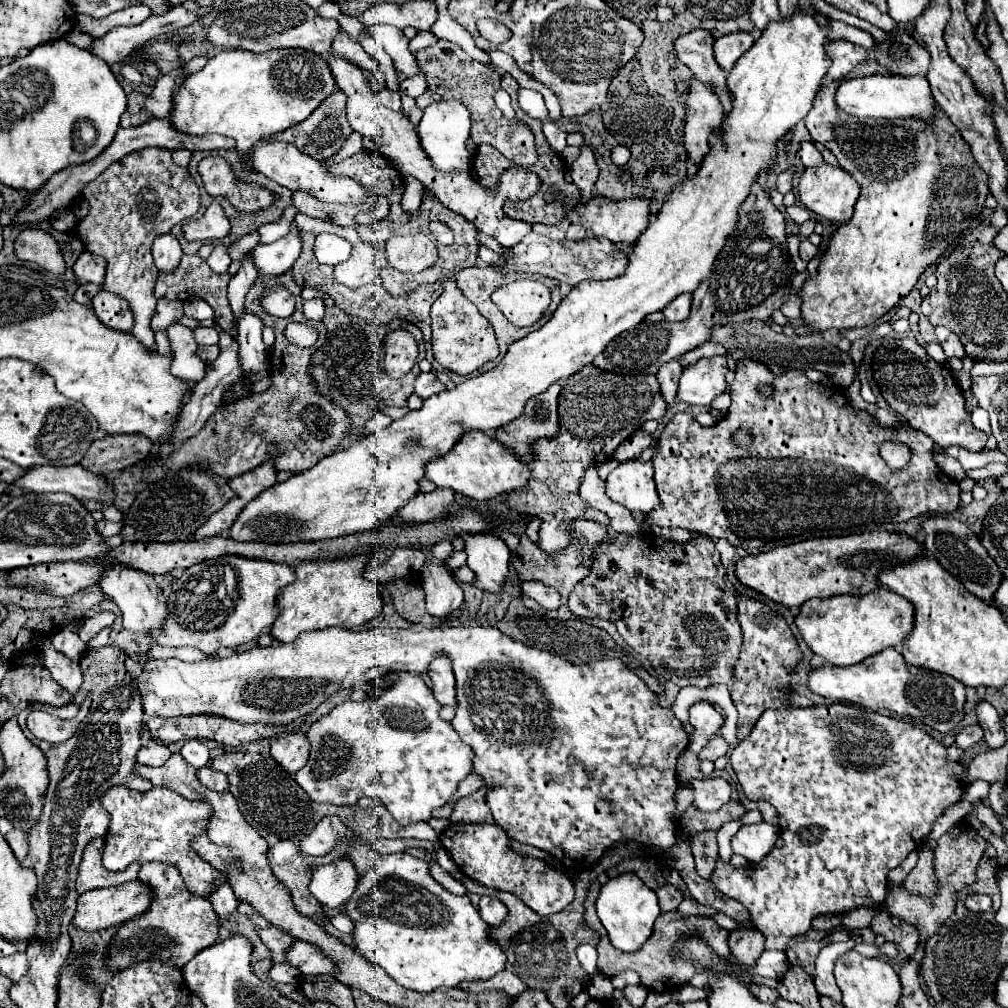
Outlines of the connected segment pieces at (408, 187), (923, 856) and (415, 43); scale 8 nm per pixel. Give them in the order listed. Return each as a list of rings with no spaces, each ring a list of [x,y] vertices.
[[[415,177],[403,179],[404,193],[402,197],[402,208],[407,212],[419,209],[422,200],[423,189],[420,189],[420,182]]]
[[[921,846],[919,848],[919,862],[913,868],[913,872],[905,878],[903,888],[907,888],[907,892],[923,896],[923,890],[929,890],[927,896],[933,896],[935,888],[937,888],[937,880],[933,880],[933,850],[929,846]]]
[[[417,32],[417,36],[411,40],[411,50],[413,52],[417,52],[417,50],[423,50],[425,46],[431,46],[431,44],[435,44],[437,42],[437,38],[431,34],[431,32]]]

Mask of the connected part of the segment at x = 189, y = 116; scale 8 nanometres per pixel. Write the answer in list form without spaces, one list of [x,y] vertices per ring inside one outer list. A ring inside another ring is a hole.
[[[223,50],[209,58],[203,70],[191,74],[175,92],[175,108],[171,112],[171,122],[177,130],[187,134],[223,134],[237,142],[237,152],[245,158],[251,146],[259,138],[269,138],[283,132],[299,122],[303,122],[331,92],[337,84],[327,68],[327,62],[315,52],[303,50],[271,50],[263,54],[253,54],[249,50]]]

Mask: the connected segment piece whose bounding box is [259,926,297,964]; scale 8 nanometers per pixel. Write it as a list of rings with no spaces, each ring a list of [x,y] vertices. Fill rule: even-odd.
[[[269,926],[259,932],[263,944],[273,952],[273,964],[285,964],[287,962],[287,952],[291,950],[291,944],[297,942],[295,936],[289,932],[283,932],[277,926]]]

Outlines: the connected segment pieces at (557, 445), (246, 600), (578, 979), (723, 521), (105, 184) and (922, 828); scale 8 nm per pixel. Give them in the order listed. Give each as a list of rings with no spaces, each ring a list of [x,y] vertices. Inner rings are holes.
[[[589,364],[575,372],[575,376],[561,380],[561,386],[559,420],[565,422],[559,422],[557,436],[535,440],[534,455],[528,462],[531,471],[528,484],[505,496],[507,508],[543,520],[538,546],[550,555],[559,554],[576,541],[574,534],[566,529],[569,522],[587,518],[605,526],[609,524],[603,512],[591,510],[591,506],[579,496],[585,470],[597,466],[597,462],[613,458],[617,446],[627,436],[637,432],[645,420],[663,418],[667,410],[655,376],[617,376]]]
[[[223,556],[219,560],[195,564],[171,584],[167,600],[169,616],[163,632],[157,636],[157,644],[169,648],[193,646],[205,654],[215,654],[219,648],[235,650],[257,638],[275,622],[275,598],[291,582],[295,582],[295,574],[287,564],[241,560],[237,556]]]
[[[459,870],[451,872],[455,878],[459,878],[461,882],[465,882],[467,890],[473,894],[487,894],[487,896],[497,896],[497,898],[505,898],[505,906],[509,910],[507,918],[505,918],[505,926],[499,928],[489,928],[489,936],[501,946],[501,950],[507,956],[505,962],[505,970],[515,972],[525,984],[527,990],[539,990],[539,988],[583,988],[585,982],[585,970],[581,968],[579,960],[577,960],[577,946],[579,944],[597,944],[599,936],[589,930],[587,926],[583,926],[583,902],[587,896],[587,882],[597,878],[597,870],[585,870],[581,874],[577,874],[575,880],[575,900],[557,914],[551,916],[539,916],[535,914],[529,906],[525,906],[517,896],[509,894],[509,892],[493,892],[477,882],[469,882]]]
[[[741,360],[737,362],[737,374],[735,374],[735,380],[731,384],[731,398],[733,398],[733,404],[727,412],[727,416],[713,424],[713,426],[701,426],[691,414],[683,414],[683,412],[677,412],[669,422],[667,426],[663,428],[661,432],[661,438],[657,442],[657,452],[653,456],[653,466],[655,466],[655,482],[657,482],[657,492],[659,492],[659,506],[655,506],[655,510],[651,510],[649,514],[645,514],[645,522],[649,526],[669,526],[669,528],[685,528],[685,530],[691,530],[691,532],[701,532],[701,534],[707,534],[711,538],[725,538],[729,544],[733,546],[739,546],[739,548],[745,548],[745,550],[751,550],[751,548],[757,548],[759,552],[767,552],[769,548],[777,548],[777,546],[787,546],[787,544],[795,544],[795,542],[803,542],[803,540],[809,540],[809,538],[821,538],[821,536],[835,536],[833,532],[835,530],[847,530],[847,528],[853,528],[853,526],[861,526],[861,524],[881,524],[881,522],[907,522],[915,516],[921,516],[921,514],[935,514],[935,512],[953,512],[959,504],[959,486],[957,482],[953,482],[947,474],[941,472],[941,468],[935,464],[933,460],[933,452],[935,452],[935,442],[919,432],[919,430],[913,430],[909,426],[897,426],[897,428],[881,428],[879,422],[869,416],[865,410],[857,410],[851,406],[851,402],[845,398],[845,392],[841,388],[835,388],[835,386],[827,386],[827,384],[821,384],[821,382],[811,382],[803,370],[789,370],[785,372],[783,376],[775,378],[767,366],[763,366],[761,362],[755,362],[755,360]],[[761,382],[771,382],[775,386],[775,396],[769,400],[769,402],[761,402],[759,400],[759,394],[757,394],[757,384]],[[737,428],[743,428],[743,430],[749,430],[753,434],[753,446],[751,448],[737,448],[735,442],[731,440],[731,434],[737,430]],[[885,440],[897,440],[897,442],[905,442],[911,446],[913,450],[913,456],[911,456],[911,462],[909,466],[893,472],[885,466],[885,462],[881,460],[879,456],[879,444],[885,442]]]
[[[143,148],[113,162],[83,190],[89,202],[89,214],[79,220],[77,234],[85,250],[107,260],[107,276],[103,286],[123,296],[133,310],[133,334],[147,348],[155,348],[149,320],[155,310],[153,286],[157,266],[151,256],[151,244],[157,234],[169,232],[177,222],[191,218],[199,210],[199,190],[187,168],[171,160],[167,148]]]
[[[851,704],[765,710],[761,714],[761,718],[757,720],[757,724],[753,726],[751,734],[733,748],[731,766],[733,766],[733,772],[737,776],[737,782],[741,784],[741,788],[749,800],[767,800],[769,804],[773,804],[777,808],[779,822],[783,822],[783,846],[773,848],[759,864],[745,864],[739,868],[735,868],[729,862],[723,862],[719,858],[715,864],[711,882],[715,884],[715,888],[721,894],[741,902],[751,912],[751,918],[753,918],[757,930],[761,930],[767,938],[767,942],[765,942],[767,950],[771,950],[771,948],[785,950],[787,942],[795,936],[805,934],[811,926],[811,920],[821,916],[821,914],[829,914],[829,912],[841,914],[841,912],[847,912],[847,910],[853,910],[859,906],[869,906],[869,908],[883,906],[883,900],[887,896],[889,870],[899,866],[905,860],[905,856],[919,846],[919,842],[925,838],[925,834],[931,832],[931,824],[935,822],[935,818],[939,814],[943,814],[945,808],[955,804],[961,796],[961,790],[963,790],[963,766],[959,762],[949,762],[945,758],[945,748],[941,746],[941,742],[937,742],[935,738],[931,738],[929,734],[925,734],[921,728],[917,728],[913,724],[907,724],[907,722],[901,722],[897,718],[889,718],[883,714],[865,712],[865,710],[855,708]]]

